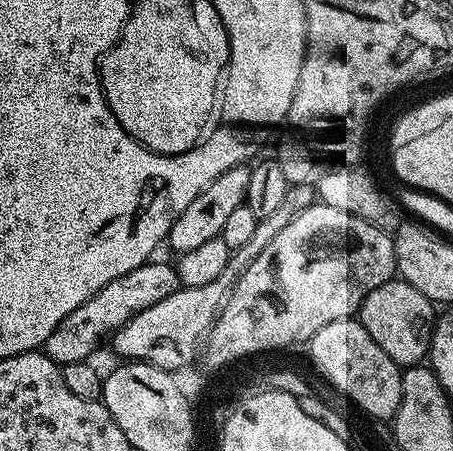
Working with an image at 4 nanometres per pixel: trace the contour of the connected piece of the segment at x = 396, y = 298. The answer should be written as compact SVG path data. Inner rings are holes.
M394 279L375 287L363 299L359 310L361 325L387 351L389 358L399 367L412 367L420 365L428 358L429 345L433 342L434 302L423 295L423 291L415 291L406 281Z

